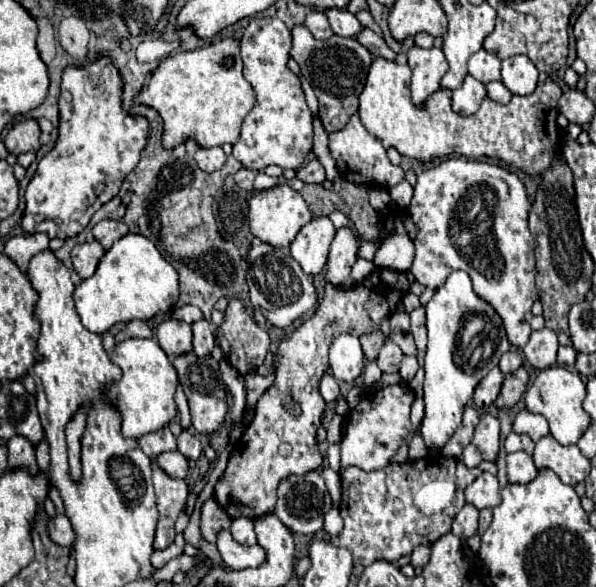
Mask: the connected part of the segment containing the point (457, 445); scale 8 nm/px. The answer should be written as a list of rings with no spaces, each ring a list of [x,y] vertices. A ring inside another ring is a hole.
[[[466,406],[464,408],[464,420],[462,424],[458,426],[458,430],[454,432],[454,436],[446,442],[446,446],[442,448],[442,454],[444,456],[452,456],[452,458],[460,458],[462,456],[462,450],[470,444],[472,440],[472,434],[474,434],[474,428],[478,424],[478,412],[472,408],[472,406]]]

